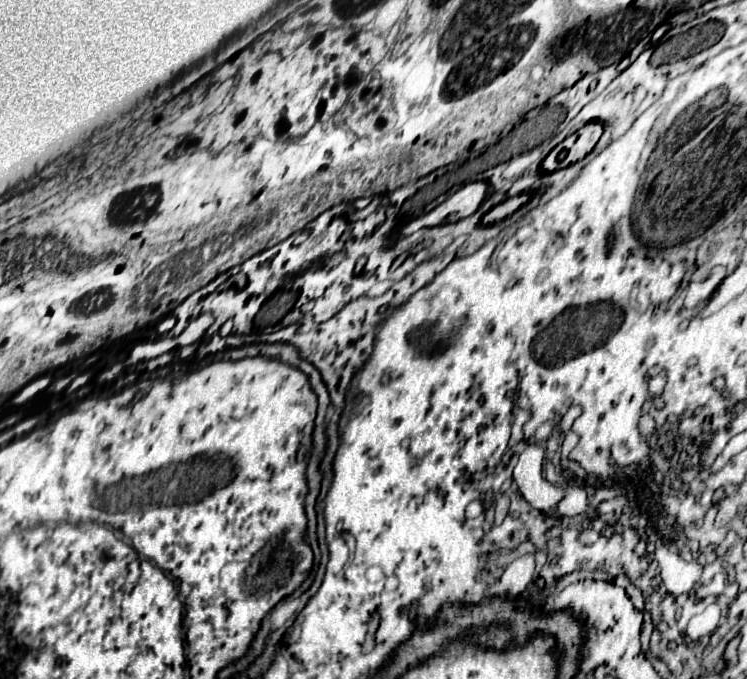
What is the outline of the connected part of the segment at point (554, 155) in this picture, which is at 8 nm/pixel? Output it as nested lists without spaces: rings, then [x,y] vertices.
[[[599,122],[585,124],[573,136],[567,136],[559,146],[555,146],[547,154],[547,158],[541,162],[541,172],[555,172],[581,160],[595,148],[601,132],[603,132],[603,124]]]

